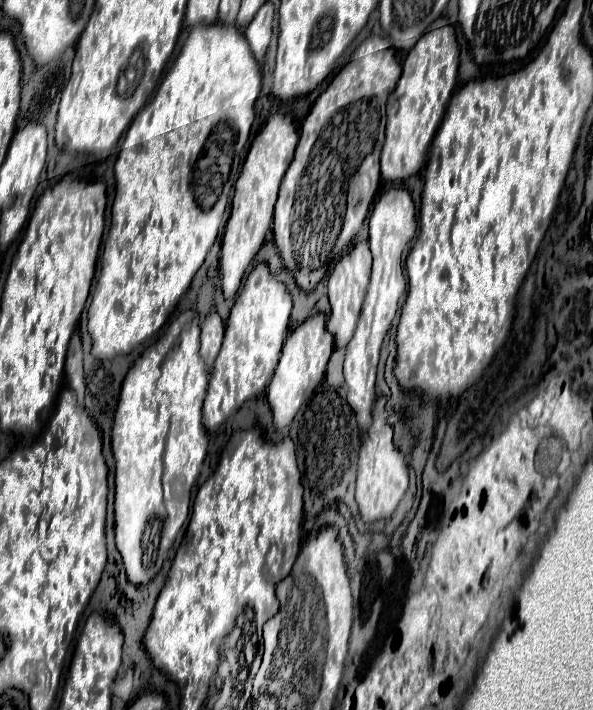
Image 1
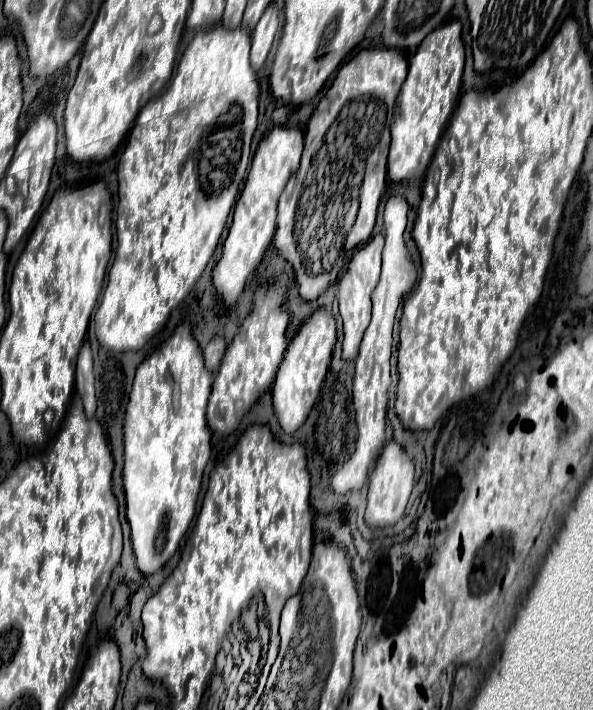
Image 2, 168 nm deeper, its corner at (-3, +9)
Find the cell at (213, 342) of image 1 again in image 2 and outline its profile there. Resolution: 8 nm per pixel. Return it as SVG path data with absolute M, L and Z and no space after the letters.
M213 337L213 339L209 341L209 345L203 349L205 365L207 365L207 369L209 369L209 371L213 371L213 373L217 371L219 361L221 361L221 357L223 357L225 349L227 349L227 341L225 341L223 337Z

